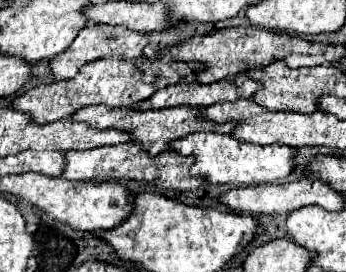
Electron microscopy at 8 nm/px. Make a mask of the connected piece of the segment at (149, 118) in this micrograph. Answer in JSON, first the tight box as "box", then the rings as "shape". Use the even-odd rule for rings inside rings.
{"box":[73,105,235,155],"shape":[[[105,105],[99,107],[83,107],[77,113],[73,113],[75,121],[85,121],[89,125],[95,125],[99,129],[107,129],[107,127],[115,127],[115,129],[123,129],[131,133],[131,139],[141,143],[145,147],[145,151],[149,155],[159,155],[163,151],[167,151],[167,145],[179,137],[191,135],[191,133],[199,133],[199,131],[215,131],[215,133],[233,133],[235,129],[235,121],[229,123],[213,123],[209,119],[203,119],[199,109],[195,107],[169,107],[169,109],[147,109],[147,111],[139,111],[139,109],[127,109],[127,107],[115,107],[115,109],[107,109]]]}

